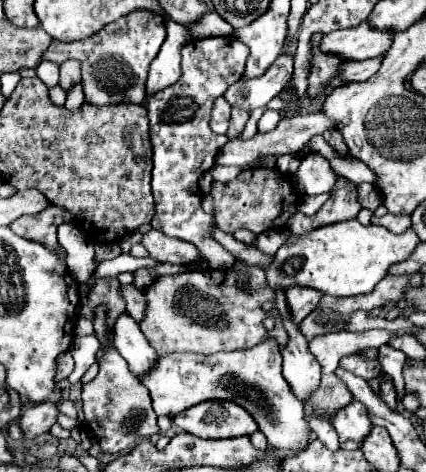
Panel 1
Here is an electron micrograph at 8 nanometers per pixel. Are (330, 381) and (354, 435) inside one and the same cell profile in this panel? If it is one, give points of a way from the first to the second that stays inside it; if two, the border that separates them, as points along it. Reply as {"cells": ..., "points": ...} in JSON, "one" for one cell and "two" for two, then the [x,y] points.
{"cells":"two","points":[[330,422],[331,417],[335,415],[337,411],[343,410],[345,407],[350,406],[350,404],[354,400]]}

